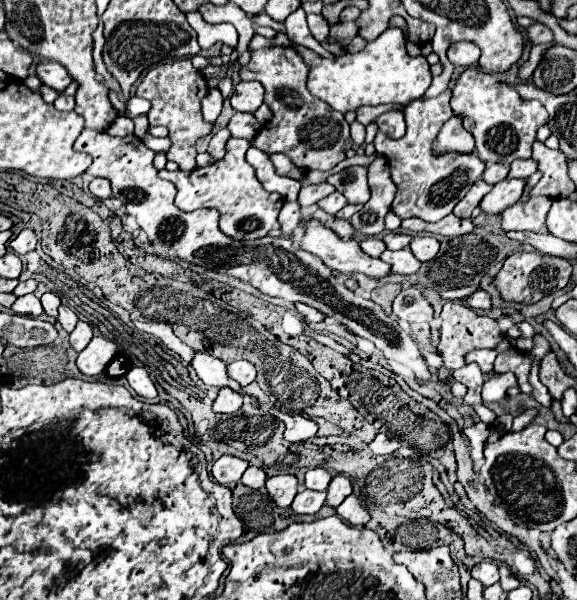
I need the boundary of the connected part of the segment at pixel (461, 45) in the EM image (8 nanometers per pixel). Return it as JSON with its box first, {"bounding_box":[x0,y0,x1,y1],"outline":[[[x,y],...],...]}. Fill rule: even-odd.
{"bounding_box":[446,42,480,66],"outline":[[[458,42],[458,44],[452,44],[446,54],[454,66],[472,66],[480,58],[480,48],[472,42]]]}

